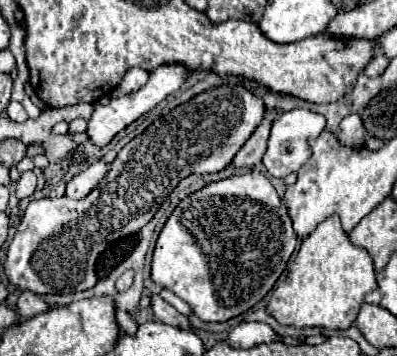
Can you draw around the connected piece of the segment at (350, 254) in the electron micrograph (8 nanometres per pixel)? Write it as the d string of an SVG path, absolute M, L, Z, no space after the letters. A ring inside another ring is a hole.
M337 216L321 222L313 234L309 234L293 260L287 264L283 276L271 290L267 302L267 314L279 324L293 328L331 328L347 330L357 316L365 294L377 288L373 260L367 250L349 242Z

